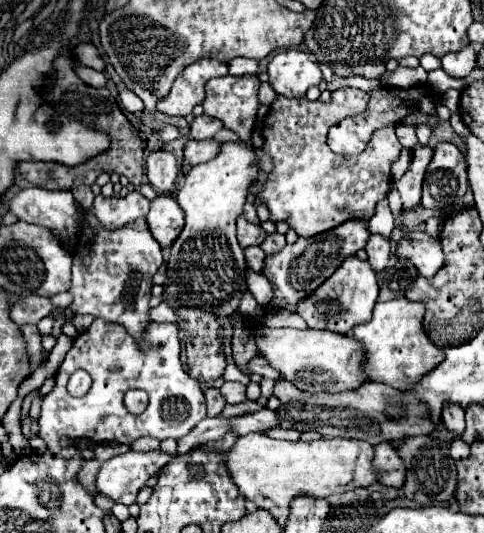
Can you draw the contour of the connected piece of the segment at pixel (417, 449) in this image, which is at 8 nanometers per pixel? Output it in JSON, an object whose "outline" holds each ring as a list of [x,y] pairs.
{"outline":[[[432,435],[408,437],[396,447],[398,455],[406,465],[404,495],[420,505],[444,505],[454,495],[456,489],[456,465],[448,453],[448,445]]]}

